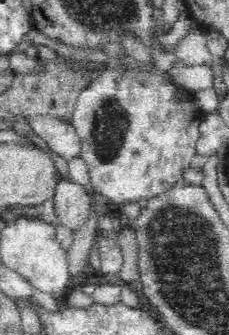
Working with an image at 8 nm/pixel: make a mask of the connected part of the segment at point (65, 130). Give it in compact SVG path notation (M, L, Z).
M34 116L29 123L35 134L67 162L80 157L81 139L71 122L62 122L54 116Z

